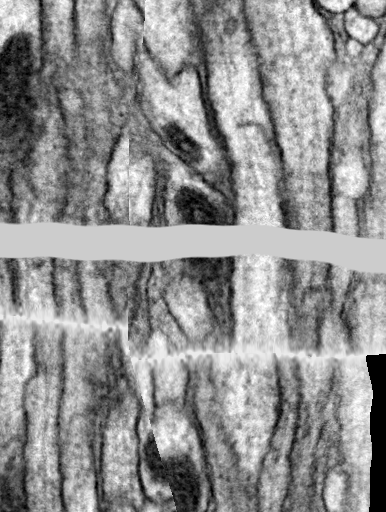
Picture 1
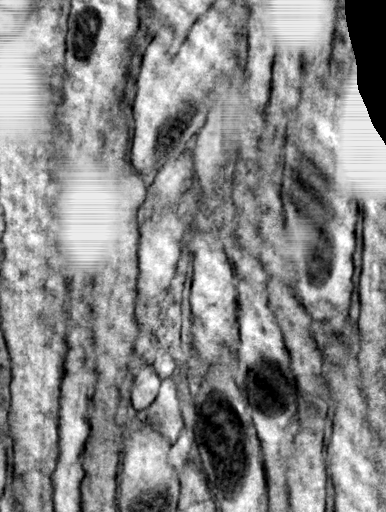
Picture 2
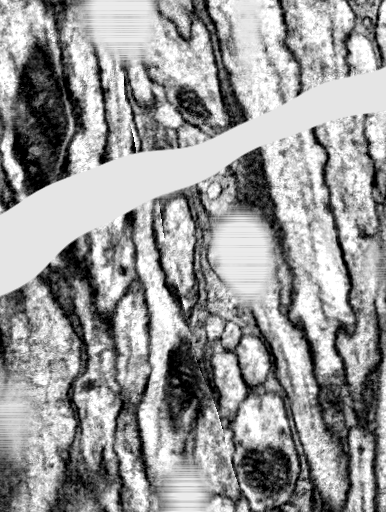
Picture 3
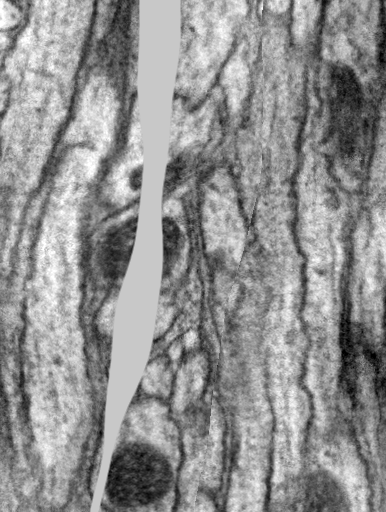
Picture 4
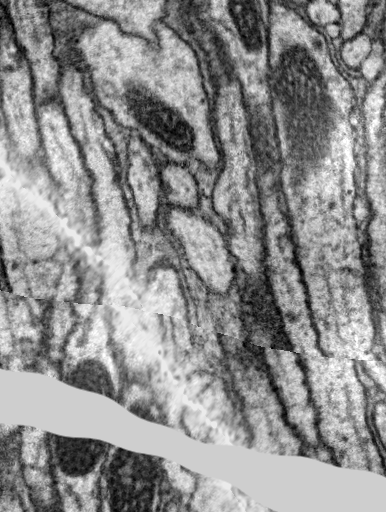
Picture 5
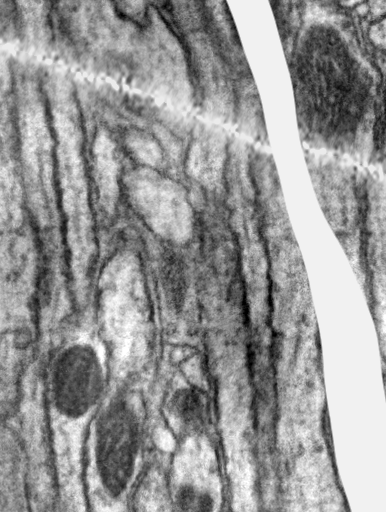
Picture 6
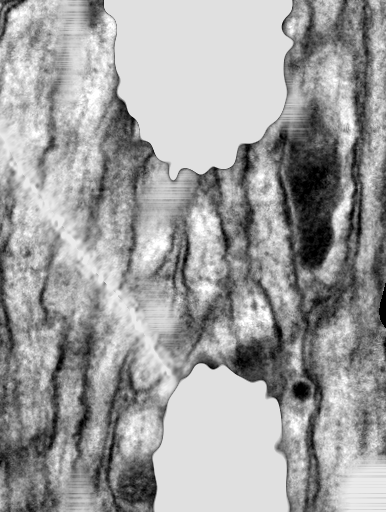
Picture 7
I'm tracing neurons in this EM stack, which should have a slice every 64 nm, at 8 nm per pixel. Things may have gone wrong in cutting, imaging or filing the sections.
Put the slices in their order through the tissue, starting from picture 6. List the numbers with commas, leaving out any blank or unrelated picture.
6, 5, 2, 7, 3, 1, 4

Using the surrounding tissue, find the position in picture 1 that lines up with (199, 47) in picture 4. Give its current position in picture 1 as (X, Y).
(169, 22)

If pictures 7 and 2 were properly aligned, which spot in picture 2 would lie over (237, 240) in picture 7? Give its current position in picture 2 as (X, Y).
(242, 264)

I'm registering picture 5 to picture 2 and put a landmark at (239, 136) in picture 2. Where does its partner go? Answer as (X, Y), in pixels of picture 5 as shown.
(111, 163)

